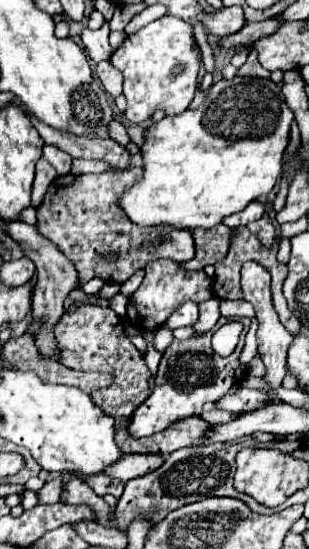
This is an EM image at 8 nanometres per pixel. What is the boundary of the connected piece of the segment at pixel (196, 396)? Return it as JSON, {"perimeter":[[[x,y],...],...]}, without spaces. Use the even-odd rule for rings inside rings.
{"perimeter":[[[234,318],[234,320],[242,322],[244,330],[240,334],[240,342],[238,342],[236,350],[228,358],[220,358],[212,352],[210,332],[206,332],[198,338],[176,340],[168,346],[168,350],[162,354],[162,360],[160,360],[160,370],[156,376],[156,388],[144,400],[144,404],[138,406],[136,412],[132,414],[132,422],[130,422],[132,436],[136,436],[136,438],[152,436],[156,432],[166,430],[170,424],[174,424],[182,418],[200,414],[202,406],[206,402],[214,402],[216,398],[220,398],[220,394],[226,394],[226,390],[232,384],[242,382],[246,378],[246,368],[240,366],[238,356],[244,348],[244,336],[250,328],[250,320],[248,318]]]}

